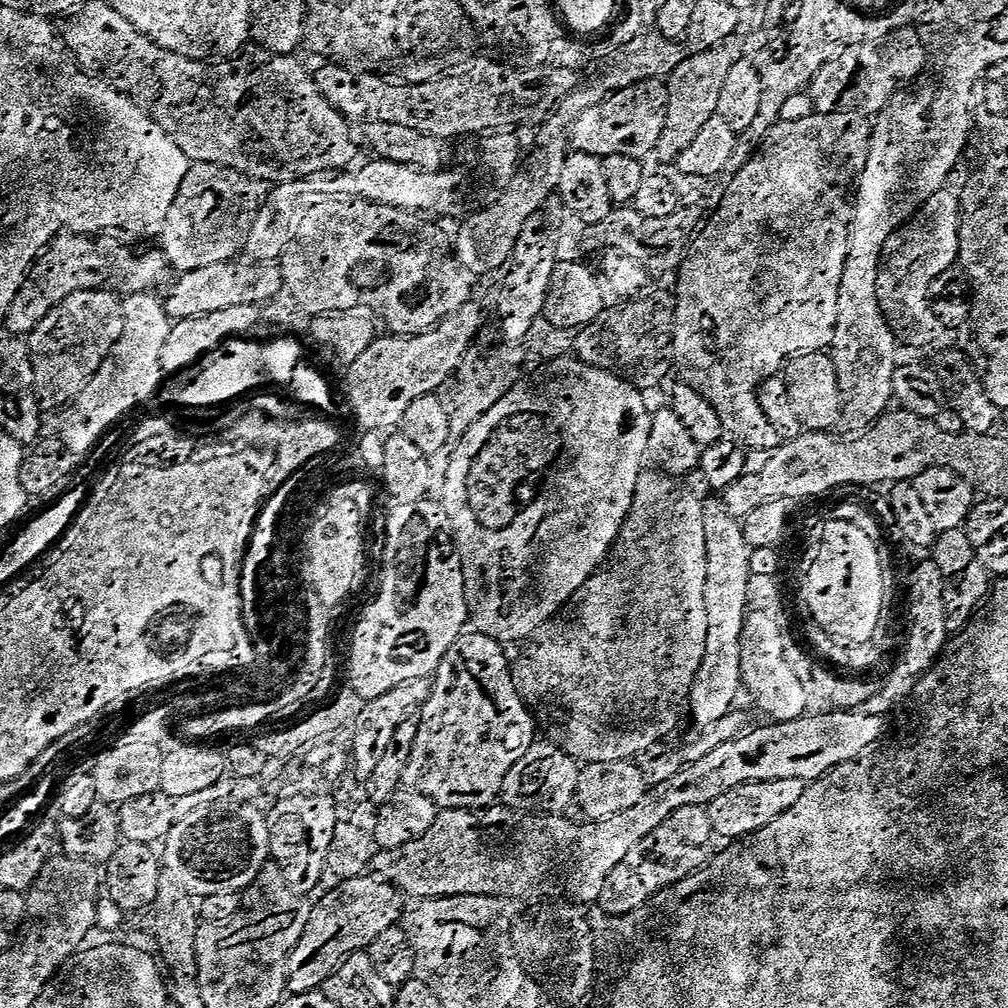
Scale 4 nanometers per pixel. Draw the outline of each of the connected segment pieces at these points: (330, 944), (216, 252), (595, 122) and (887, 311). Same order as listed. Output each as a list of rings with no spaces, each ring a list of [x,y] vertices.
[[[375,875],[341,880],[335,886],[317,904],[311,905],[306,930],[288,956],[286,988],[289,993],[323,989],[324,983],[348,957],[367,950],[378,934],[397,927],[406,911],[406,900],[400,889]]]
[[[192,164],[186,178],[182,178],[182,186],[178,186],[170,214],[166,214],[166,226],[158,237],[163,259],[180,274],[237,259],[256,217],[258,196],[256,200],[252,188],[253,181],[238,170],[217,164]]]
[[[663,79],[643,80],[628,88],[620,88],[599,100],[590,110],[582,110],[570,129],[570,148],[572,152],[581,152],[591,156],[606,157],[614,154],[626,154],[626,158],[643,161],[644,156],[652,156],[658,146],[658,138],[662,138],[662,130],[666,126],[666,110],[668,109],[668,85]]]
[[[951,187],[935,192],[907,224],[891,236],[884,247],[878,274],[878,302],[897,341],[908,348],[924,348],[938,333],[932,313],[932,284],[960,258],[960,198]]]

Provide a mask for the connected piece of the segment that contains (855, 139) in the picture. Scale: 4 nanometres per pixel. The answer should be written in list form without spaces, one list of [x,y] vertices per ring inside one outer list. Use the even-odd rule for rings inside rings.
[[[835,112],[834,114],[826,114],[825,116],[819,114],[804,114],[795,120],[781,120],[779,124],[774,125],[774,127],[768,131],[766,138],[760,143],[760,148],[752,156],[752,160],[746,162],[746,166],[742,166],[742,170],[737,176],[731,177],[731,179],[727,181],[728,193],[721,198],[720,205],[716,208],[716,213],[714,213],[709,220],[707,217],[706,223],[697,231],[688,249],[688,257],[685,258],[684,263],[681,264],[678,269],[680,281],[677,282],[676,288],[674,287],[676,295],[676,325],[672,327],[672,358],[675,371],[677,373],[680,371],[679,379],[683,381],[683,383],[689,384],[694,390],[698,390],[698,394],[702,394],[702,398],[706,398],[706,402],[710,402],[710,406],[714,406],[714,410],[722,422],[725,433],[745,449],[751,450],[751,448],[753,448],[756,452],[771,454],[775,452],[782,443],[778,438],[778,433],[774,430],[774,426],[770,426],[770,422],[766,422],[766,414],[762,414],[762,406],[758,402],[758,390],[762,386],[762,382],[766,382],[766,378],[770,378],[771,376],[781,375],[785,364],[788,363],[791,357],[801,356],[807,352],[828,352],[834,342],[834,330],[838,322],[838,290],[842,286],[842,270],[846,266],[846,254],[848,253],[848,225],[851,224],[854,219],[854,204],[850,199],[850,189],[854,184],[854,168],[852,172],[852,164],[859,165],[864,157],[868,155],[868,139],[871,138],[871,136],[872,124],[870,123],[869,117],[859,116],[856,112]]]

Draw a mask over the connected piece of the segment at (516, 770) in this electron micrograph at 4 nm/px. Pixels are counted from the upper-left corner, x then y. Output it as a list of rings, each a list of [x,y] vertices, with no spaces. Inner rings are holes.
[[[548,738],[537,739],[536,743],[530,746],[530,750],[526,750],[526,754],[522,754],[522,758],[518,762],[514,762],[510,774],[506,774],[506,778],[502,782],[499,799],[502,801],[503,807],[513,808],[515,812],[523,812],[525,814],[567,813],[567,808],[573,807],[576,799],[580,769],[581,765],[577,760],[570,754],[563,752],[559,744]]]

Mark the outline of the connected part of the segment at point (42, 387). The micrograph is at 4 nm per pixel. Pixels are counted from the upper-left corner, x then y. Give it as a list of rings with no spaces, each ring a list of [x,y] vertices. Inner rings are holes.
[[[79,292],[70,294],[70,298],[63,300],[34,331],[28,333],[26,343],[28,353],[32,359],[34,370],[34,386],[36,387],[36,398],[40,402],[41,409],[60,410],[72,403],[82,390],[98,374],[102,362],[106,362],[107,356],[114,349],[123,332],[123,306],[121,297],[110,292]]]

